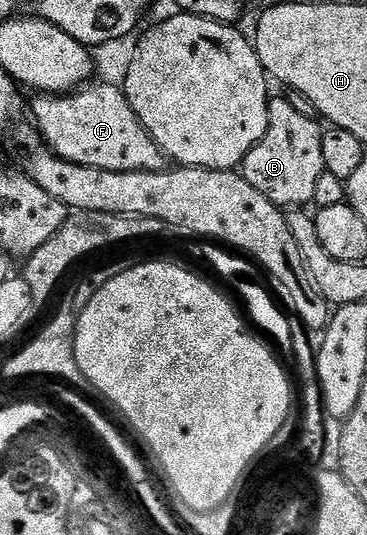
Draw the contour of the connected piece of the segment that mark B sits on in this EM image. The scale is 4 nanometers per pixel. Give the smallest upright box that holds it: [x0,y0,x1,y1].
[241,98,324,209]

